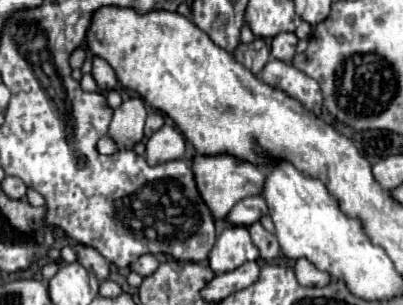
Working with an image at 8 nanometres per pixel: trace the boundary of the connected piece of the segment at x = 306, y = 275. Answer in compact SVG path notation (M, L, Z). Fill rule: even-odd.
M298 259L294 271L296 271L300 285L306 285L306 287L322 287L322 285L328 285L332 279L326 271L320 271L308 259Z

